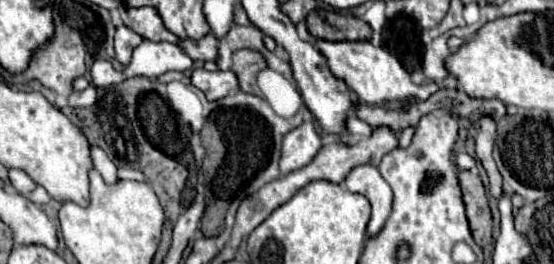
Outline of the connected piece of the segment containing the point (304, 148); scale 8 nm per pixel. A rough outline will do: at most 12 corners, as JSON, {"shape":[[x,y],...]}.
{"shape":[[313,122],[283,138],[279,172],[307,166],[321,148]]}

